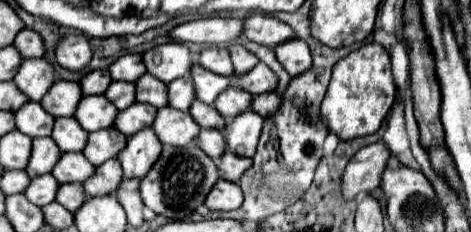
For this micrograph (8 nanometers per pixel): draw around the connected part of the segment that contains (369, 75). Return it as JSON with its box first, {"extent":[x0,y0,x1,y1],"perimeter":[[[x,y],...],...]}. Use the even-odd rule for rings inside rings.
{"extent":[322,43,396,141],"perimeter":[[[378,43],[362,45],[354,49],[344,59],[340,59],[332,69],[330,87],[322,101],[322,115],[332,133],[342,141],[354,139],[360,135],[376,133],[388,115],[396,95],[396,85],[390,69],[390,55]]]}

